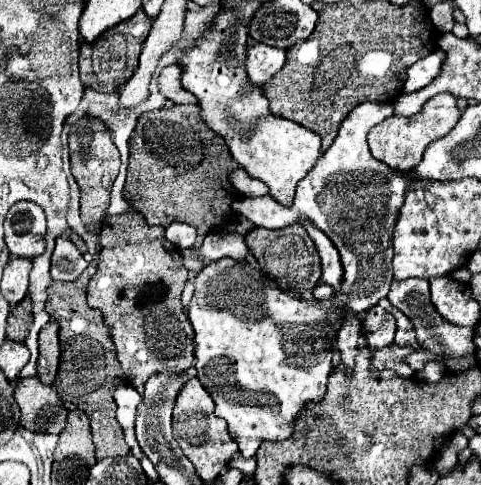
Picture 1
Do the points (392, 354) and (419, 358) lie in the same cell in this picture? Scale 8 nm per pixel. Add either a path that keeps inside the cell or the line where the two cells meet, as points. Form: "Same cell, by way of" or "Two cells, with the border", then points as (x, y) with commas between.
Two cells, with the border (414, 350), (405, 359), (405, 361), (407, 361), (408, 366), (411, 366), (411, 369), (414, 371), (415, 375)

